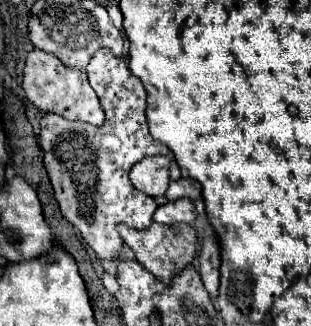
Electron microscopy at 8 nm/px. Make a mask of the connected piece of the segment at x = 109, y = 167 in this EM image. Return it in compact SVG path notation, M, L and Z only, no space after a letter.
M101 48L91 58L87 74L93 90L99 94L105 124L93 128L91 124L47 114L41 118L41 150L63 216L93 248L103 270L117 276L119 250L123 248L123 238L119 236L117 226L125 224L135 230L145 230L151 226L157 208L157 202L151 196L135 190L129 172L145 156L165 156L169 148L149 134L145 118L147 92L141 80L131 74L125 60L115 60L107 48Z

